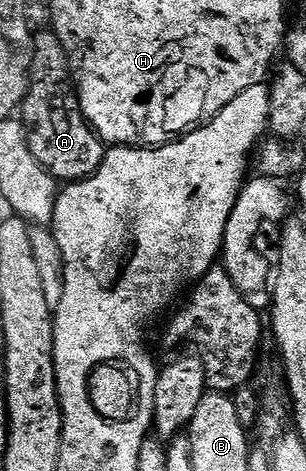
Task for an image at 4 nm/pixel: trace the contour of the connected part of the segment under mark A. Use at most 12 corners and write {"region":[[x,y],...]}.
{"region":[[55,31],[32,37],[22,122],[53,179],[91,179],[106,154]]}

